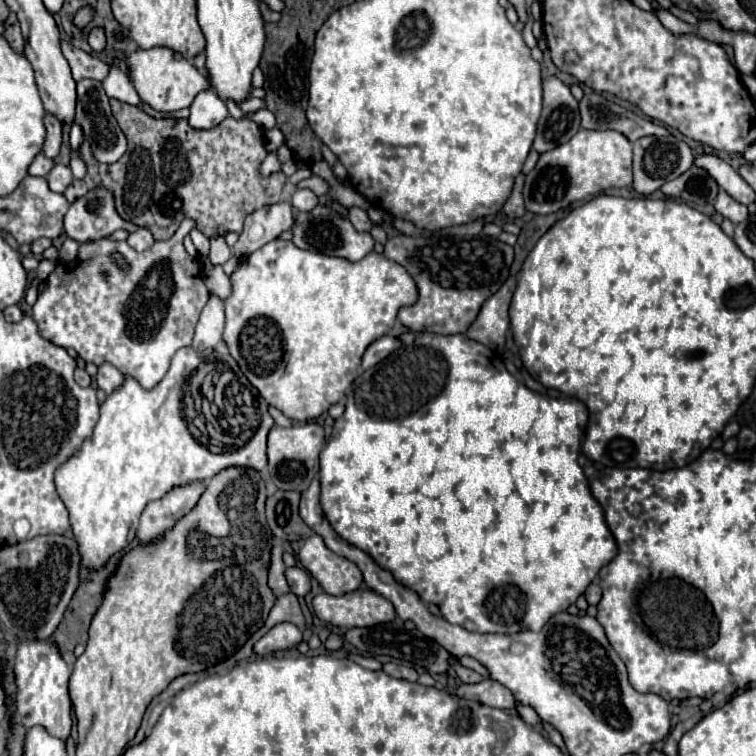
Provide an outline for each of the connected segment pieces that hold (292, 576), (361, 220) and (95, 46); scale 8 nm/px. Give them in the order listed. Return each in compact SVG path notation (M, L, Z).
M292 566L292 568L286 568L284 572L288 584L290 584L290 590L296 594L296 596L306 596L310 592L310 576L306 570L302 570L300 566Z
M352 206L352 208L348 210L348 220L352 222L352 226L354 226L358 232L368 232L368 230L374 226L374 224L370 222L366 210L356 208L356 206Z
M94 28L94 30L88 34L88 44L90 44L90 48L92 48L96 54L102 54L104 48L106 48L104 30L102 30L102 28Z

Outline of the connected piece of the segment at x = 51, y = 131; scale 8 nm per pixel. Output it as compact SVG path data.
M48 114L48 116L44 118L44 124L46 124L48 134L46 134L46 142L44 142L42 152L44 152L44 156L48 156L48 158L56 158L58 152L60 152L60 144L62 144L62 124L60 124L60 120L58 120L56 116L52 116L52 114Z

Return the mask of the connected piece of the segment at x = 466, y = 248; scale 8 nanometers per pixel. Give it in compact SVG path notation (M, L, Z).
M396 234L388 238L384 256L402 264L418 284L418 302L398 312L398 320L408 330L464 334L476 320L482 304L506 282L514 250L486 234L446 238L412 238Z

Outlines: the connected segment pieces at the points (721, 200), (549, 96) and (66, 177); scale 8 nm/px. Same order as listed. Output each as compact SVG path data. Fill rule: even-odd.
M720 190L720 192L718 192L718 198L716 198L714 208L716 208L722 216L730 218L734 224L744 222L744 220L748 218L748 208L746 208L744 204L736 202L732 196L728 196L724 190Z
M556 76L544 80L544 108L538 120L538 132L532 148L536 152L548 152L568 142L580 130L578 100L570 94L570 88Z
M56 164L56 166L52 168L52 172L48 174L48 182L50 182L50 188L52 188L54 192L64 192L66 186L68 186L72 180L74 180L74 176L72 176L70 168L64 166L64 164Z

